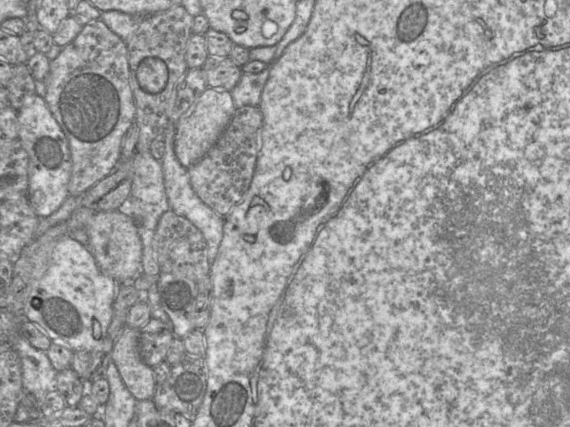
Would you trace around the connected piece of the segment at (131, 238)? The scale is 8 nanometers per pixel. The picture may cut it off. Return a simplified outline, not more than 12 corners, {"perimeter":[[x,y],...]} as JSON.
{"perimeter":[[95,211],[86,226],[100,271],[119,285],[141,273],[136,222]]}

